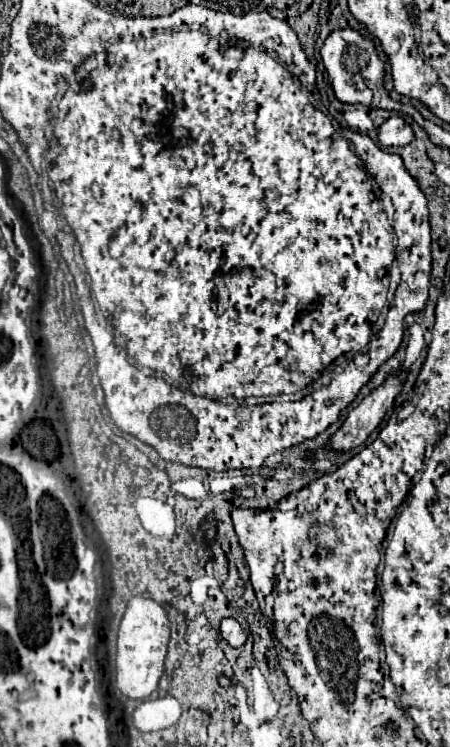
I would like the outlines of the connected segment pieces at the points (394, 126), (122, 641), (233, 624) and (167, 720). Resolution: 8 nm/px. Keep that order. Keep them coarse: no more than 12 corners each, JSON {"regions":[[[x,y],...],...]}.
{"regions":[[[402,117],[380,125],[378,139],[386,147],[414,141],[414,131]],[[148,591],[118,629],[118,689],[158,689],[170,641],[168,609]],[[224,619],[220,633],[232,647],[248,639],[236,619]],[[154,697],[134,709],[134,725],[160,731],[180,719],[176,697]]]}

